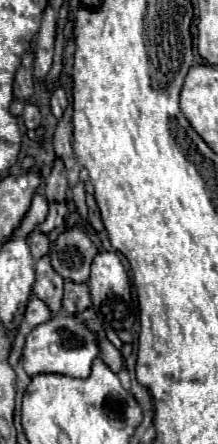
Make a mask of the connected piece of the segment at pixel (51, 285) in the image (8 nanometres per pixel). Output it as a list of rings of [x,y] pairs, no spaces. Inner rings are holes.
[[[42,257],[36,263],[36,283],[32,295],[44,301],[52,313],[62,309],[62,283],[62,277],[50,265],[50,257]]]

